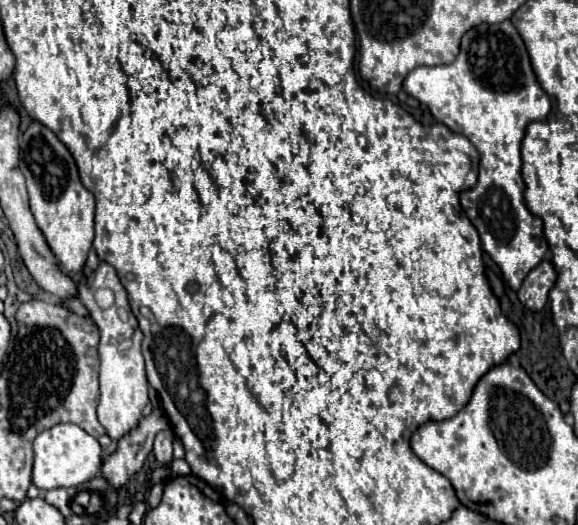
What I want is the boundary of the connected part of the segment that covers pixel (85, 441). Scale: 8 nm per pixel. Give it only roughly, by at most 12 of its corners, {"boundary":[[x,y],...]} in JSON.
{"boundary":[[77,424],[35,438],[33,484],[79,486],[101,468],[101,444]]}

